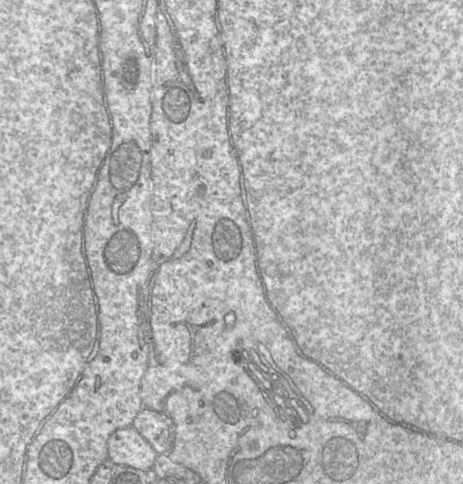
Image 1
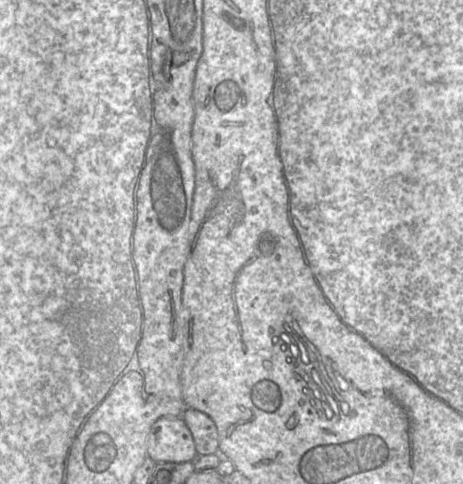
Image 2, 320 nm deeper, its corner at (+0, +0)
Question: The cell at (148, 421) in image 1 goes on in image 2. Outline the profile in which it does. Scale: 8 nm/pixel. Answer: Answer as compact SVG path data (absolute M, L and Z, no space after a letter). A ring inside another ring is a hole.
M185 408L181 417L192 434L198 454L219 454L217 428L207 414L193 408Z

